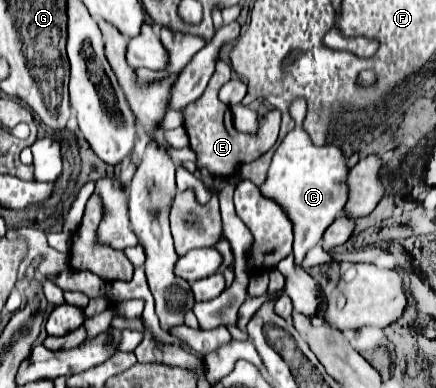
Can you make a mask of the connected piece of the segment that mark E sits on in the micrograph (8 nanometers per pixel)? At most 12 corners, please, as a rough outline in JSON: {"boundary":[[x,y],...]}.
{"boundary":[[216,63],[204,93],[184,109],[196,165],[228,177],[276,143],[280,111],[256,137],[238,133],[218,99],[232,77]]}

